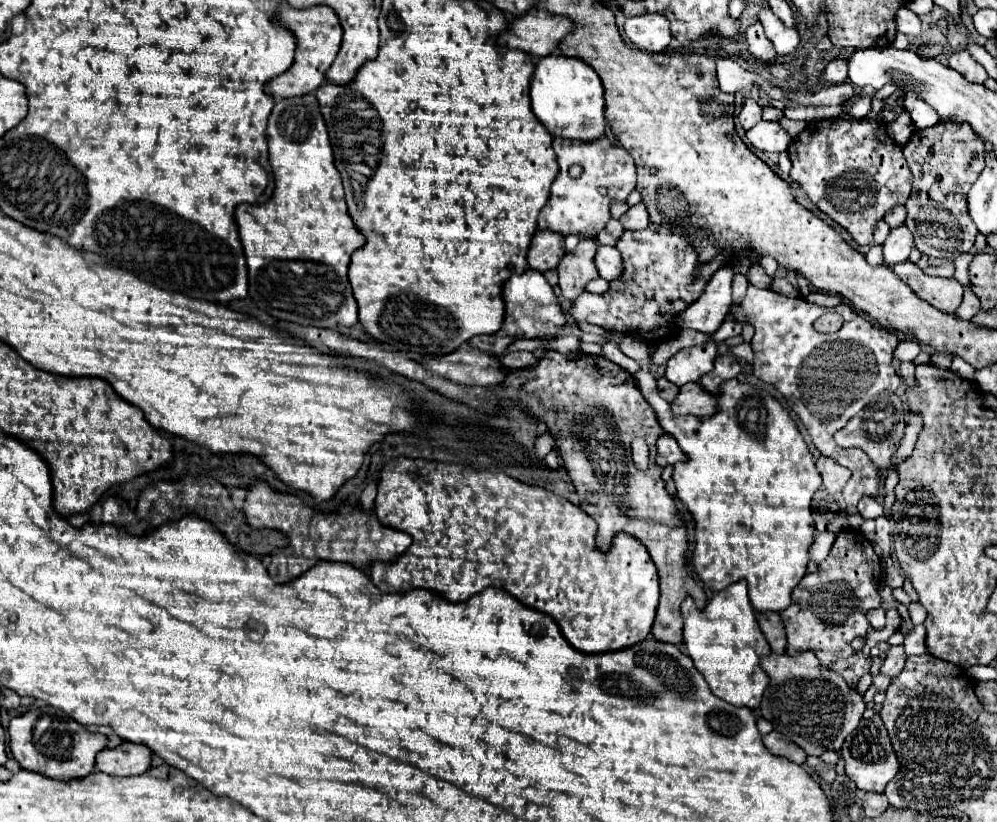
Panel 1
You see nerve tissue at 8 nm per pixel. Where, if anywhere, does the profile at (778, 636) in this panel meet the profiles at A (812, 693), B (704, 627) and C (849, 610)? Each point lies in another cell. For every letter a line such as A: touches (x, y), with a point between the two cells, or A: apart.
A: touches (777, 652)
B: touches (762, 632)
C: touches (784, 630)

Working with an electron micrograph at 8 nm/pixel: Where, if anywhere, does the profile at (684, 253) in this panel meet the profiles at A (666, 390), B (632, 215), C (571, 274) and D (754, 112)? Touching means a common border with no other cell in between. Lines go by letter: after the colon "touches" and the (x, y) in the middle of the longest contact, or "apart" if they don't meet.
A: apart
B: touches (637, 230)
C: touches (578, 295)
D: apart

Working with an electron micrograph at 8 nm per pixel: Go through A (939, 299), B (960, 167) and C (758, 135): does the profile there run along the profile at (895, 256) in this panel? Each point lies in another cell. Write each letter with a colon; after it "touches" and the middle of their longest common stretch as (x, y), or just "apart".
A: touches (899, 262)
B: touches (911, 233)
C: apart

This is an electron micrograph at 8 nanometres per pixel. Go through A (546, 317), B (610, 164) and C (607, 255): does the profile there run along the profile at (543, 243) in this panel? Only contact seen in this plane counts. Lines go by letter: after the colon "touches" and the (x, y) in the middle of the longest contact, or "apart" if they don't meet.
A: touches (535, 269)
B: touches (552, 231)
C: apart

